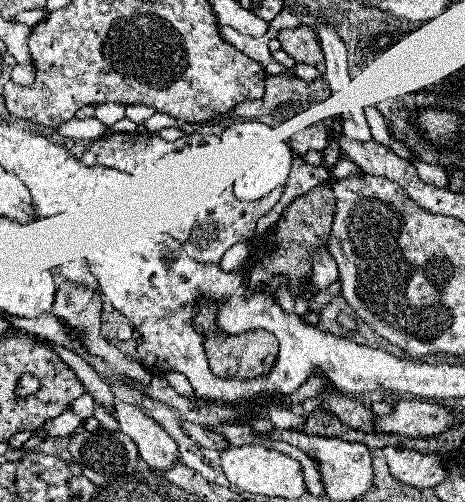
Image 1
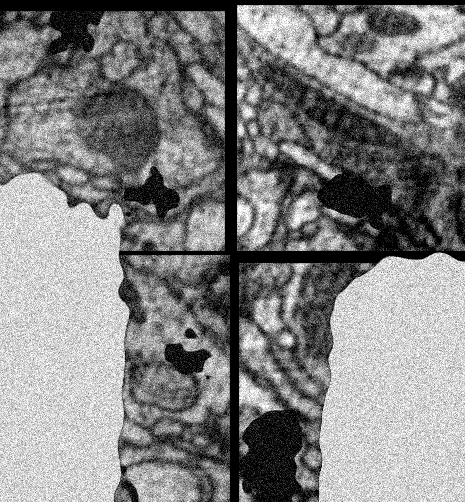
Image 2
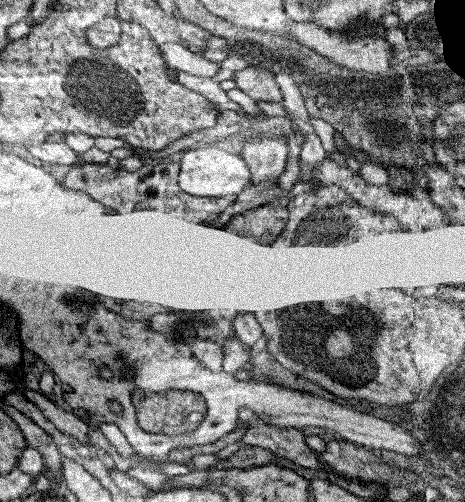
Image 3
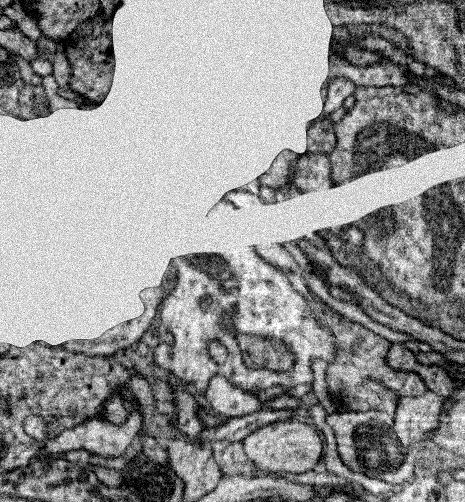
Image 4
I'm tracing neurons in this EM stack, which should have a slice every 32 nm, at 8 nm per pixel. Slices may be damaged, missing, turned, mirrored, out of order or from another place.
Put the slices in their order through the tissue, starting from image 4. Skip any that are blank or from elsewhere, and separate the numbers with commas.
4, 2, 3, 1

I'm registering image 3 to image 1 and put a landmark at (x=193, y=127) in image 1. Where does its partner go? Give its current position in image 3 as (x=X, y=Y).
(x=154, y=156)

